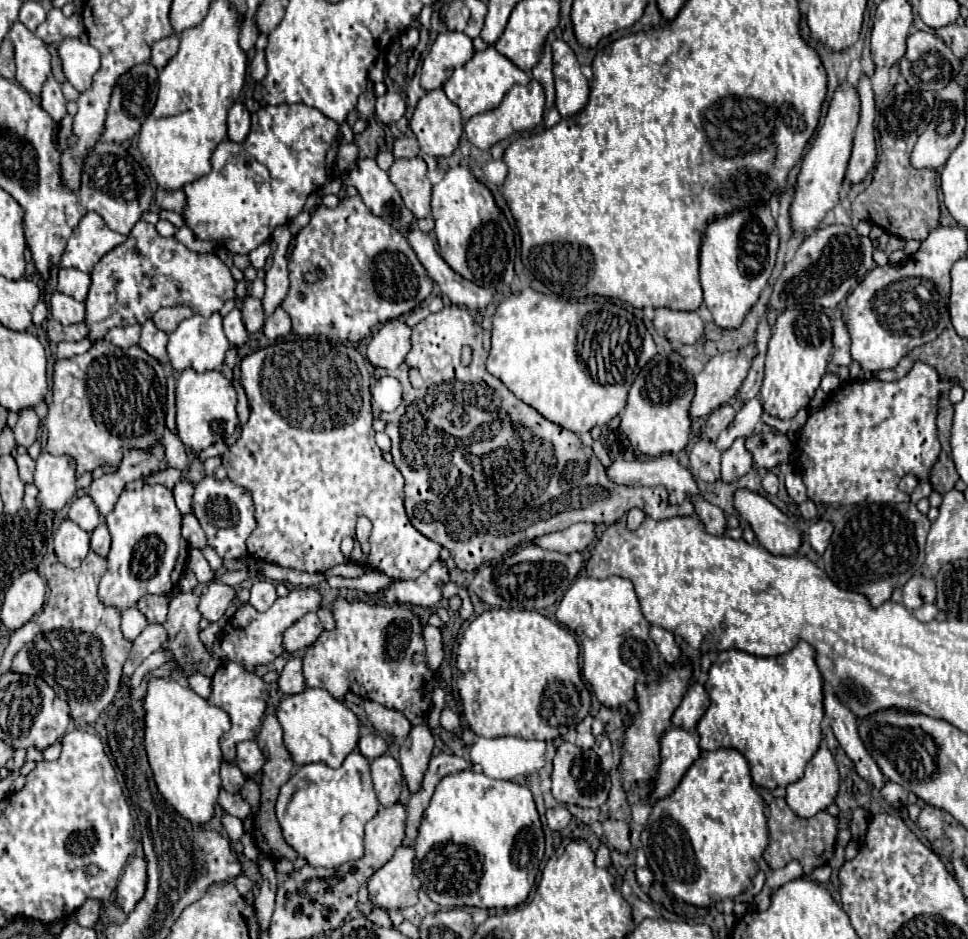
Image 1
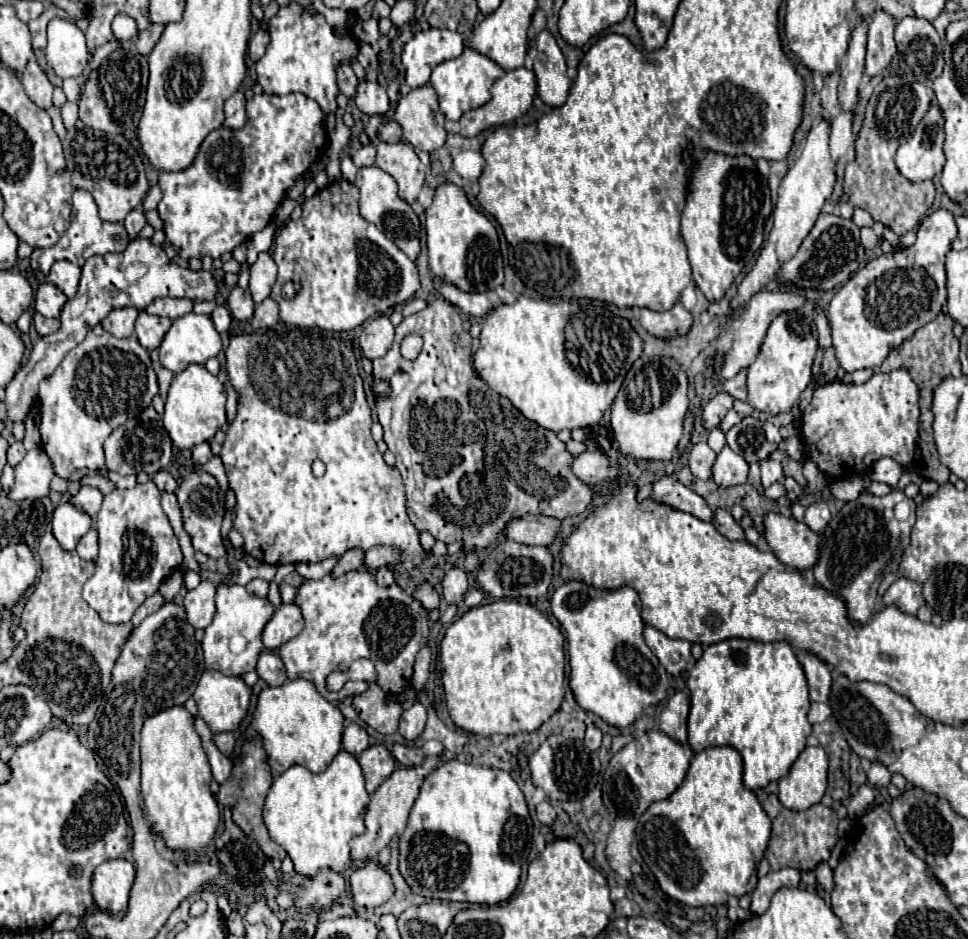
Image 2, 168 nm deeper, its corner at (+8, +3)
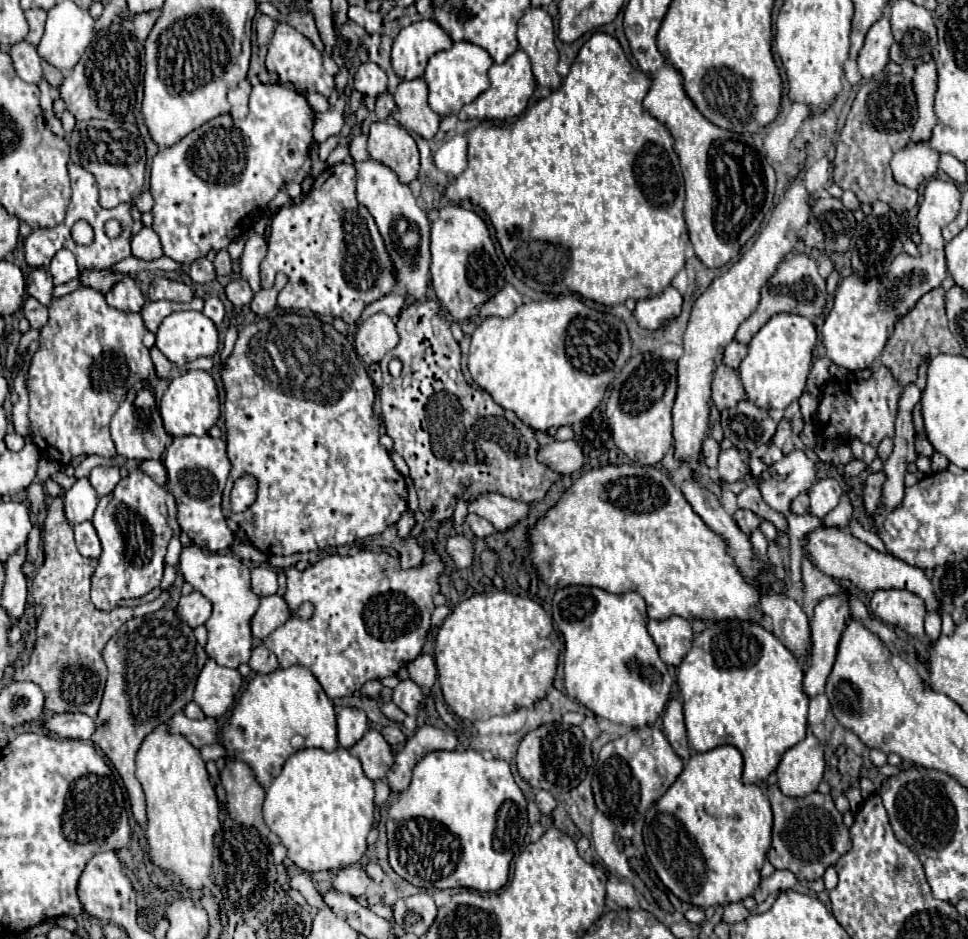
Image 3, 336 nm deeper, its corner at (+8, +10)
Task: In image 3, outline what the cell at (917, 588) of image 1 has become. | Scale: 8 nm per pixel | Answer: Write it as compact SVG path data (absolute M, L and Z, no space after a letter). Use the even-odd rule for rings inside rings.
M882 589L870 599L870 611L880 621L902 629L908 637L924 635L924 603L918 595L902 589Z

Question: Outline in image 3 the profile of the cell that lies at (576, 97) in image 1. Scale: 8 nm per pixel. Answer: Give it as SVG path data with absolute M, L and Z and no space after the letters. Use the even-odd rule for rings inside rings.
M528 7L518 21L518 43L532 61L532 71L540 87L558 89L562 79L556 73L558 51L554 45L554 23L542 7Z

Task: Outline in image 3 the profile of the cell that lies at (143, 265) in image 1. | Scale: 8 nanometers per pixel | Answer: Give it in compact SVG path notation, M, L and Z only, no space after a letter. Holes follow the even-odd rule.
M104 269L104 271L84 271L84 273L80 273L82 285L90 285L90 287L102 291L102 293L106 293L122 277L124 277L122 273L112 273L110 269Z

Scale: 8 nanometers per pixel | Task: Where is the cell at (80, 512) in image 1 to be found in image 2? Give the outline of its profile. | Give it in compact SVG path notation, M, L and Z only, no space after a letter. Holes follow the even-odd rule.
M80 486L80 490L78 490L78 494L74 494L74 496L70 496L70 504L74 504L74 506L78 506L84 514L88 514L92 520L96 518L96 514L98 514L98 510L100 510L100 504L102 504L102 494L100 494L100 490L96 490L96 488L90 488L90 486Z

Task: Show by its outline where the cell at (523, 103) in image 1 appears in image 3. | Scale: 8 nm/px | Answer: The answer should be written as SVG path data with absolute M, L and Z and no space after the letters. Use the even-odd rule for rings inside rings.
M518 49L514 55L510 55L502 65L494 63L488 69L488 79L490 79L490 87L482 95L478 95L472 103L462 107L462 111L458 115L462 121L466 121L466 119L500 119L500 121L504 121L504 119L512 119L512 117L518 117L520 113L524 113L528 99L534 93L536 81L534 81L532 69L530 69L530 59L522 49Z

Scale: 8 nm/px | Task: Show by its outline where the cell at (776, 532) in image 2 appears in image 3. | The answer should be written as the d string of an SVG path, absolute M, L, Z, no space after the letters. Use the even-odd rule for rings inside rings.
M820 527L820 529L812 531L808 535L808 543L804 545L804 549L806 549L808 557L812 559L812 563L822 573L826 573L826 575L830 575L838 581L850 581L854 587L858 587L862 591L902 587L906 591L914 591L914 595L918 595L924 601L926 611L940 611L940 601L936 599L936 595L932 591L932 583L930 583L928 575L922 569L912 567L912 565L892 557L890 553L880 553L880 551L868 547L866 543L858 541L850 533L844 533L842 529Z

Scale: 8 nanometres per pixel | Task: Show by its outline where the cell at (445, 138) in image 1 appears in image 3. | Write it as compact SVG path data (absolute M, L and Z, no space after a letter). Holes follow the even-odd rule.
M424 79L400 81L394 91L394 119L408 129L410 133L418 133L424 139L432 139L438 131L440 117L428 105L428 87Z

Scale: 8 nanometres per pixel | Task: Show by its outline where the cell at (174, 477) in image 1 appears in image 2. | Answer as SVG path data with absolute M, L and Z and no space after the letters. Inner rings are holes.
M109 472L108 477L119 489L133 488L137 484L136 475L121 477L118 473Z

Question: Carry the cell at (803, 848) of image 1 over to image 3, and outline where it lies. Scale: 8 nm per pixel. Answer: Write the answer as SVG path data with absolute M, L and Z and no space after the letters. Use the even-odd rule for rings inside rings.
M778 785L768 787L768 799L774 811L774 829L772 829L772 847L768 861L776 869L790 869L798 881L816 881L824 877L824 871L830 865L850 851L850 833L842 823L842 813L834 807L830 795L818 791L804 797L782 795Z

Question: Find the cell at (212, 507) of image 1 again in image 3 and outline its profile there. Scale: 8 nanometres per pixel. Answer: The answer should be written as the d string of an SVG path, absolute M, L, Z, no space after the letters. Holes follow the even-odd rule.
M210 435L204 437L174 437L164 455L164 467L168 471L168 491L176 499L180 529L200 547L208 551L224 551L234 543L234 533L228 529L220 511L220 499L230 471L230 459L226 455L226 443Z

